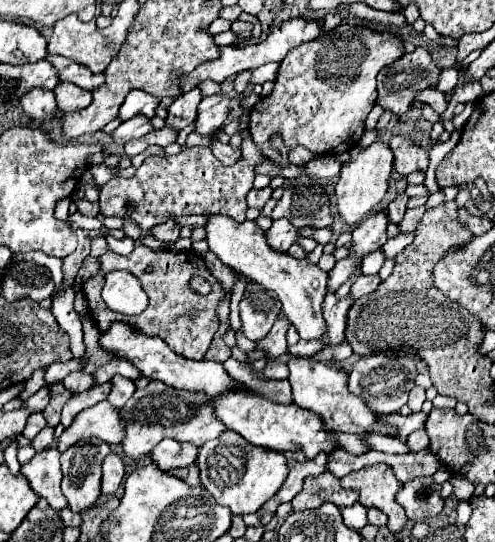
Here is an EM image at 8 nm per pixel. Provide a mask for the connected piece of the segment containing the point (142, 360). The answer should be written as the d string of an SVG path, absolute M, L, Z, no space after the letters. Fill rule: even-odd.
M110 323L110 327L106 331L100 331L98 335L98 343L104 351L112 353L114 357L120 359L128 359L134 367L138 367L138 371L154 381L162 381L170 387L176 389L186 389L186 391L202 391L210 397L214 395L222 395L224 391L228 391L230 387L236 387L238 383L234 379L228 377L228 373L224 371L222 363L216 361L192 361L192 359L184 359L182 355L176 355L160 337L150 337L144 335L142 331L136 331L132 325L128 323Z

